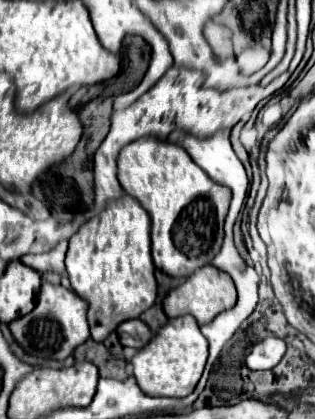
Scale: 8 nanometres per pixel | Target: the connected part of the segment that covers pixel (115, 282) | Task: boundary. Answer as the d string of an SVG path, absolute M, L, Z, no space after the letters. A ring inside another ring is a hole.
M126 193L110 199L100 215L70 237L66 271L72 289L90 305L88 323L94 341L104 341L120 323L150 309L156 299L156 279L150 257L150 217L142 205Z

